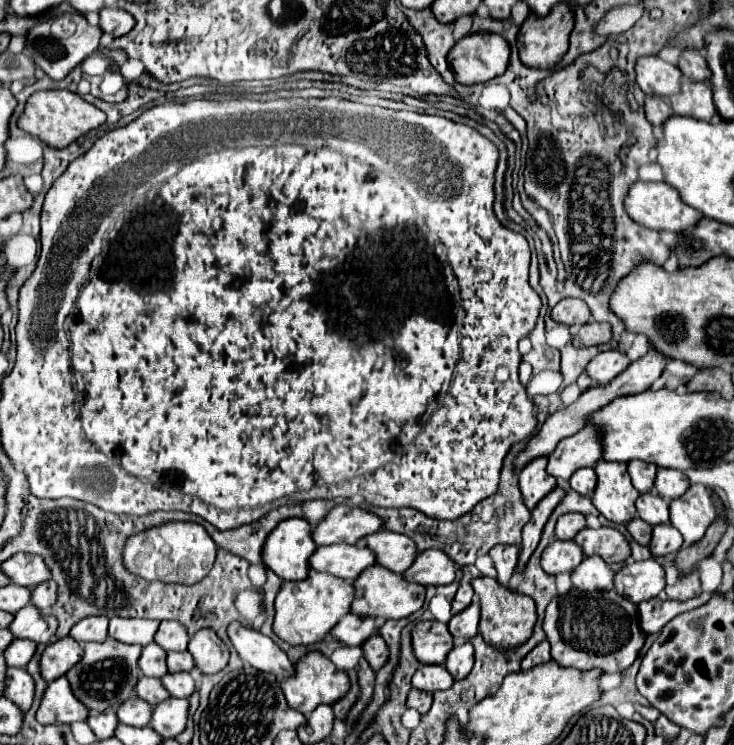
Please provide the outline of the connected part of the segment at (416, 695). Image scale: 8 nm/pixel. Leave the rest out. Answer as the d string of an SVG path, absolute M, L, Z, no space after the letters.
M416 688L410 690L410 694L408 694L408 708L414 708L420 714L426 714L430 710L430 706L432 706L432 694L430 692L420 692Z

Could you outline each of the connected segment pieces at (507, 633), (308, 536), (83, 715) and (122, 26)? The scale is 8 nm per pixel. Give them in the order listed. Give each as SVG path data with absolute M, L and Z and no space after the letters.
M476 578L472 582L472 588L480 600L482 606L482 620L480 620L480 634L484 640L498 650L512 650L518 648L520 644L528 642L532 636L532 628L536 624L536 606L530 596L522 596L516 592L506 590L496 582L496 578Z
M304 518L282 520L264 544L264 564L284 580L304 580L310 572L308 558L318 546Z
M66 676L48 684L42 704L36 712L36 720L40 724L72 724L86 722L88 708L72 694Z
M104 6L100 12L100 28L102 32L108 32L112 36L124 36L130 32L130 28L134 28L134 16L122 8L108 8Z

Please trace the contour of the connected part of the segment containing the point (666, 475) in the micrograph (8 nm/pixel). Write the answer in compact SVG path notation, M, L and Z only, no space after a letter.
M658 468L654 490L662 498L674 500L680 494L684 494L688 490L688 486L690 486L690 482L688 482L688 476L684 472L676 472L672 468Z

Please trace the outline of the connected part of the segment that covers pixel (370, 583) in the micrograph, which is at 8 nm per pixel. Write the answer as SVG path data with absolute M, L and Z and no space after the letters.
M378 564L374 568L368 568L368 572L364 572L364 576L360 576L360 580L354 582L354 588L356 588L356 596L352 602L352 612L376 616L384 620L390 620L390 618L400 620L418 612L426 598L426 588L422 584L408 582L402 574L390 572L388 568L378 566Z

